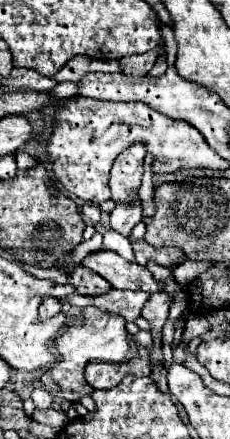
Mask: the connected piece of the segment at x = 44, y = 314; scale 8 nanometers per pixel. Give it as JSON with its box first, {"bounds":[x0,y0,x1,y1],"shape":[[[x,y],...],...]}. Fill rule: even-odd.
{"bounds":[39,297,61,319],"shape":[[[43,297],[41,305],[39,305],[39,315],[41,319],[49,319],[53,315],[57,315],[57,311],[61,311],[61,301],[57,297]]]}

